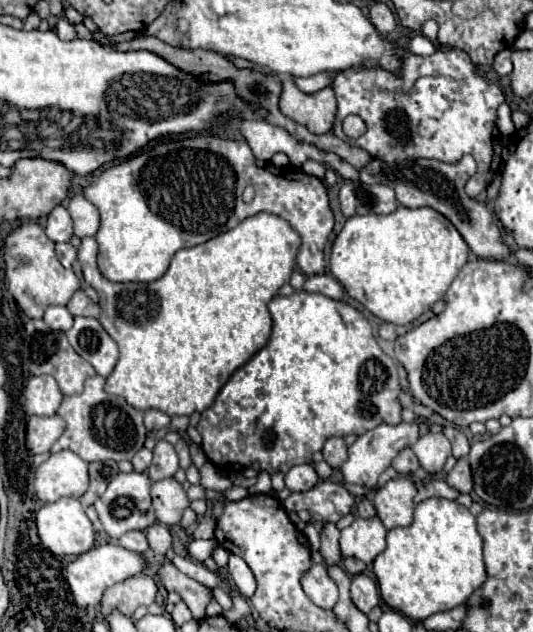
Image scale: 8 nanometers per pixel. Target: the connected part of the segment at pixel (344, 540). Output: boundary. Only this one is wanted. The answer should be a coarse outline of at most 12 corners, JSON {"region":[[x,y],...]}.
{"region":[[378,517],[342,529],[342,557],[370,565],[386,549]]}

